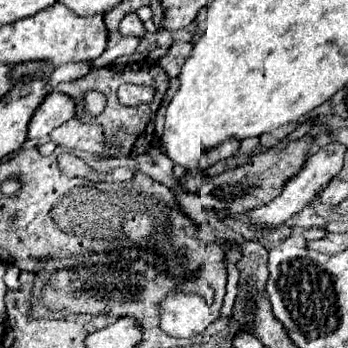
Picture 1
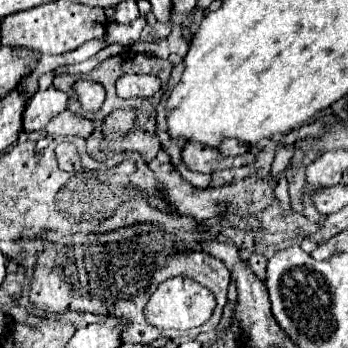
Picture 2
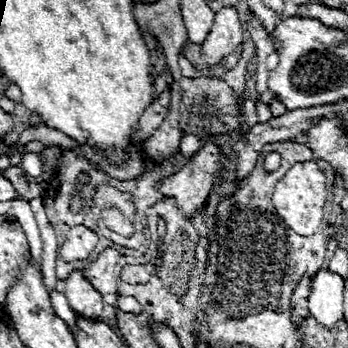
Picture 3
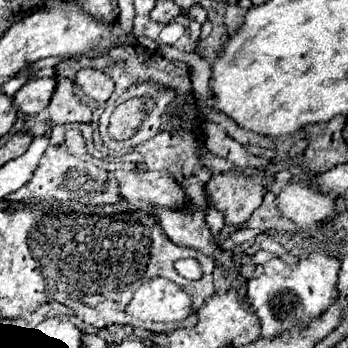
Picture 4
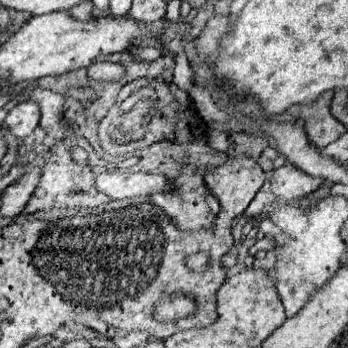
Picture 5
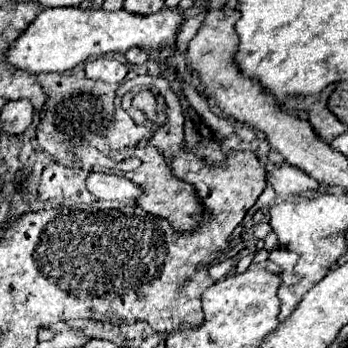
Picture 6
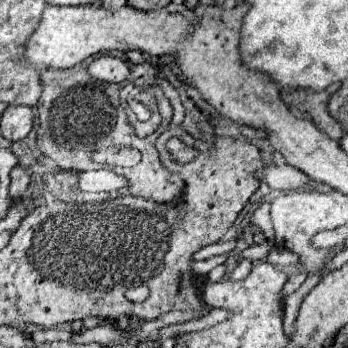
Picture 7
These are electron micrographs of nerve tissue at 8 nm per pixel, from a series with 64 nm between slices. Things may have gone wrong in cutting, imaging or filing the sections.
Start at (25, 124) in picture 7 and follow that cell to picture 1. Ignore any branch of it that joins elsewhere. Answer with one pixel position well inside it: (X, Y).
(57, 109)

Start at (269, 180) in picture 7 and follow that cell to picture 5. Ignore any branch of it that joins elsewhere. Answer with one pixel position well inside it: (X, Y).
(287, 183)

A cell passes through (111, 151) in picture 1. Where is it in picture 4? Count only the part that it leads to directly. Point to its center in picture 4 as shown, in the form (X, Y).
(65, 108)

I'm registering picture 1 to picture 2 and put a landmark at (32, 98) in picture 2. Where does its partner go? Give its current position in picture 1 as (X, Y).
(33, 107)

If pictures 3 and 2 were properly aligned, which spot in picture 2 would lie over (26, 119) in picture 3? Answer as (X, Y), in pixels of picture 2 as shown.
(198, 18)

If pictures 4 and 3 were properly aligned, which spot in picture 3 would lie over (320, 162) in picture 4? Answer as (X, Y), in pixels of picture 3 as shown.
(173, 28)

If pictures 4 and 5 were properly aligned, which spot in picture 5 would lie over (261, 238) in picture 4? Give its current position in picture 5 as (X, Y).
(266, 221)

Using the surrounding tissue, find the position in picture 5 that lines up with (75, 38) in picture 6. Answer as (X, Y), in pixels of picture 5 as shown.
(77, 39)

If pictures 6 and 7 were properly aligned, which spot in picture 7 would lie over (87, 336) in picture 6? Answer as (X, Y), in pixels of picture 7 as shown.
(83, 337)

